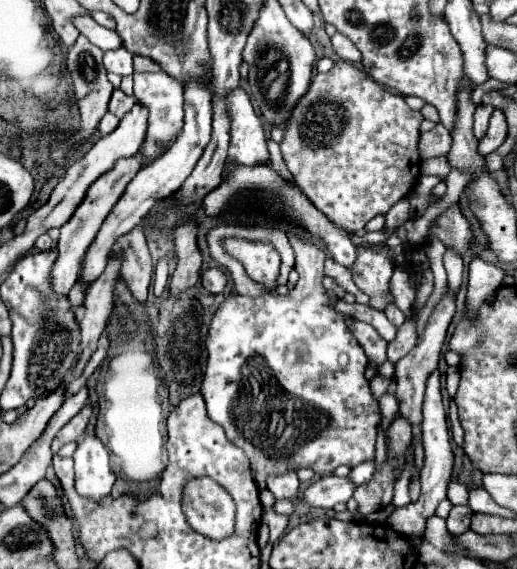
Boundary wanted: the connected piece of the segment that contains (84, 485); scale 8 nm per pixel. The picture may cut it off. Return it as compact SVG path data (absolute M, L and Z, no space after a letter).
M84 436L74 452L76 466L76 492L92 502L104 502L110 498L114 486L114 472L110 470L110 456L106 446L94 436Z

